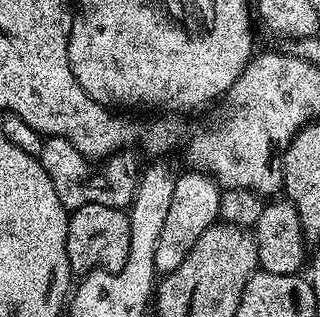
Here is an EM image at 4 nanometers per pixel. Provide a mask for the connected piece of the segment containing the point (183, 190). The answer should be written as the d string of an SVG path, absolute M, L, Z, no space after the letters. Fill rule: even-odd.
M201 170L182 172L176 182L176 190L172 190L172 203L161 231L160 240L156 245L155 270L165 274L176 270L184 258L188 258L188 250L196 246L200 234L208 230L219 219L223 189L213 176Z

